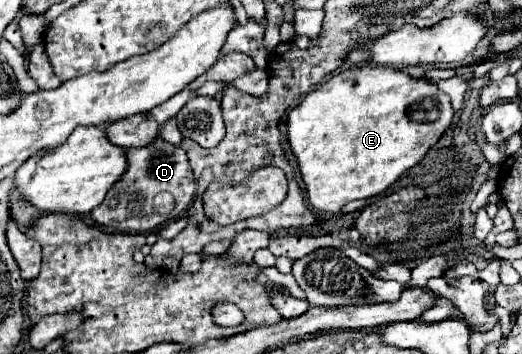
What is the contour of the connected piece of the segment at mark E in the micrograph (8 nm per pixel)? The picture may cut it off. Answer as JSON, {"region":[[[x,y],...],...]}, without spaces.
{"region":[[[353,66],[335,74],[323,86],[309,92],[285,120],[287,140],[297,160],[311,208],[325,214],[337,214],[351,200],[381,194],[427,154],[427,150],[451,126],[453,114],[447,94],[439,92],[435,84],[423,78],[411,78],[401,70]]]}

